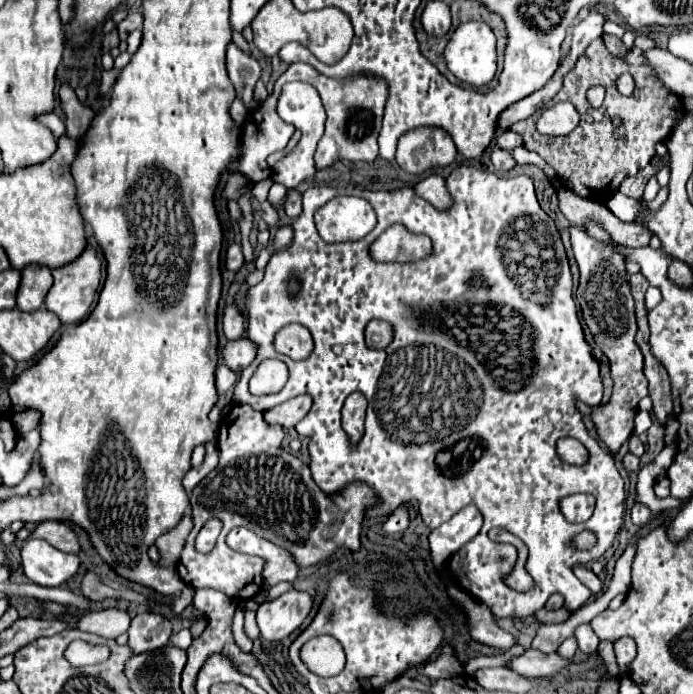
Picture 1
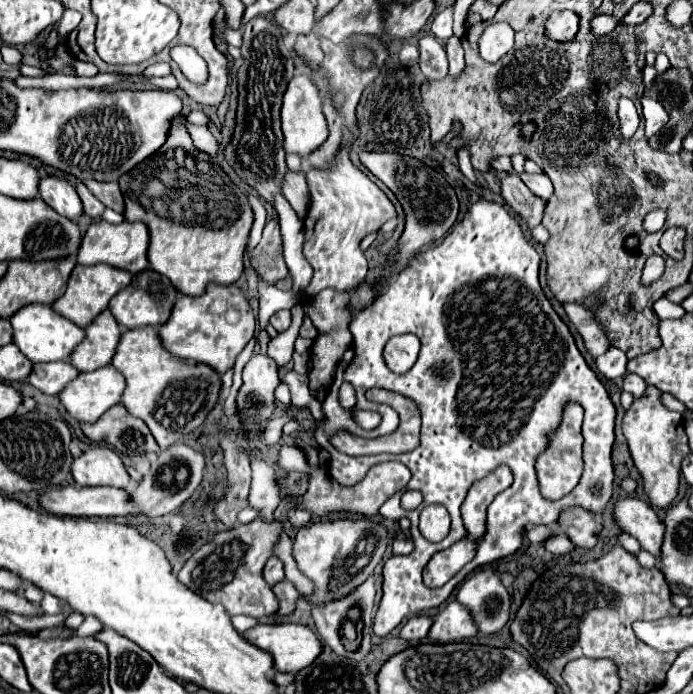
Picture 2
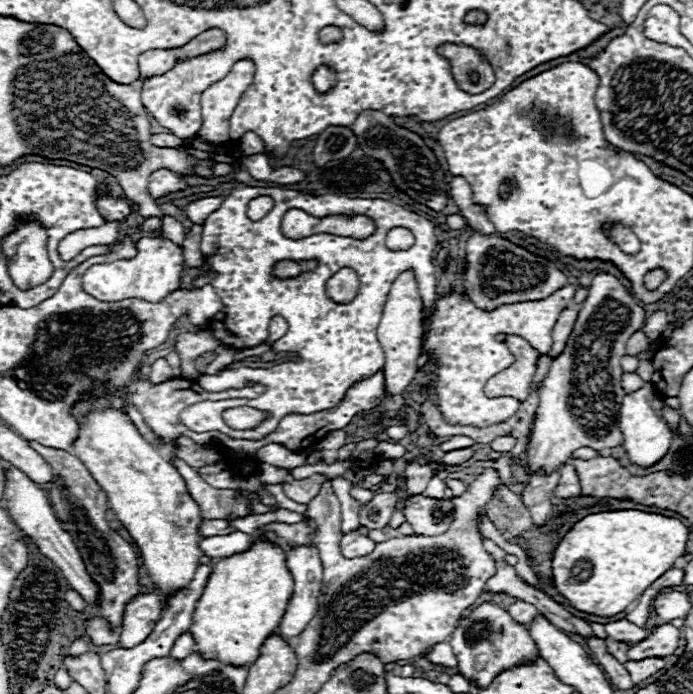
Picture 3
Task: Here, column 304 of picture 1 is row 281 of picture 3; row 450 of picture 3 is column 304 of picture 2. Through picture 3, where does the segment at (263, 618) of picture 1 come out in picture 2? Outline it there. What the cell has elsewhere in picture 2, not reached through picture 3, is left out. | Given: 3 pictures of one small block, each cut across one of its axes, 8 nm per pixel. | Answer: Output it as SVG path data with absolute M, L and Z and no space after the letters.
M374 518L328 520L302 526L294 540L294 560L298 568L316 584L316 594L304 600L322 604L326 600L338 600L350 594L374 572L378 562L384 558L388 540L388 528Z

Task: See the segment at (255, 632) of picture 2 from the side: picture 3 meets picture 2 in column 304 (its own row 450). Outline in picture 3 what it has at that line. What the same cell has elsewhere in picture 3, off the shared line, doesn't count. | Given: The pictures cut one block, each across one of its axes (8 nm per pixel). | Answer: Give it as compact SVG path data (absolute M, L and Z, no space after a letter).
M646 382L642 388L626 394L622 400L622 406L618 410L618 426L624 436L622 446L628 454L628 458L638 466L656 464L668 452L668 448L672 444L674 432L670 430L670 426L662 418L662 404L664 404L664 398L658 396L654 384Z

